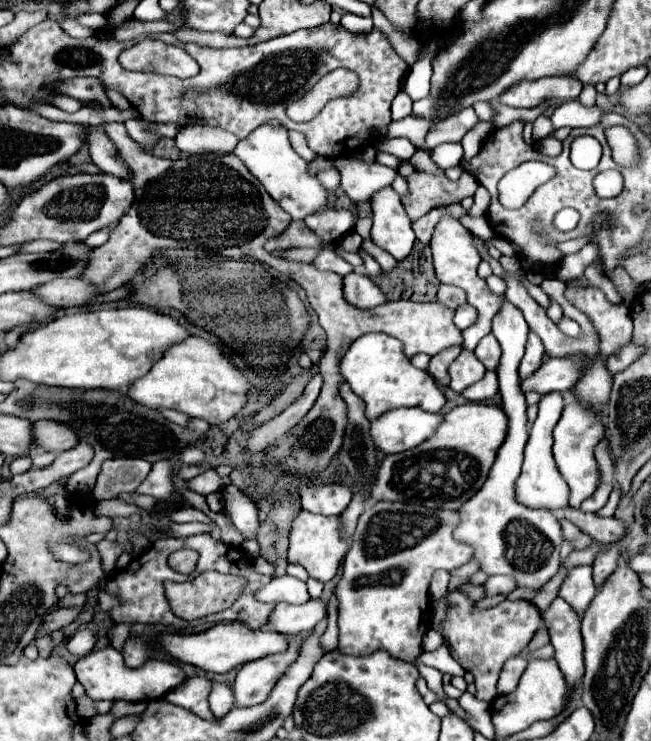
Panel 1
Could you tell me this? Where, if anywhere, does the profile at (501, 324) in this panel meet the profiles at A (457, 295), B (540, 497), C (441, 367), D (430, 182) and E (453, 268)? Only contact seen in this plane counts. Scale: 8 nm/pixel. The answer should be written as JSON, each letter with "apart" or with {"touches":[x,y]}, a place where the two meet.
{"A":"apart","B":{"touches":[518,478]},"C":"apart","D":"apart","E":{"touches":[495,315]}}

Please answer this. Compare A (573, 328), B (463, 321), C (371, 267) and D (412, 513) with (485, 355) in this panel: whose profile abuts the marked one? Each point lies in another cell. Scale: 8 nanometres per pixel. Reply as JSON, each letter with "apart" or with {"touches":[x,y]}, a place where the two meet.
{"A":"apart","B":"apart","C":"apart","D":"apart"}

